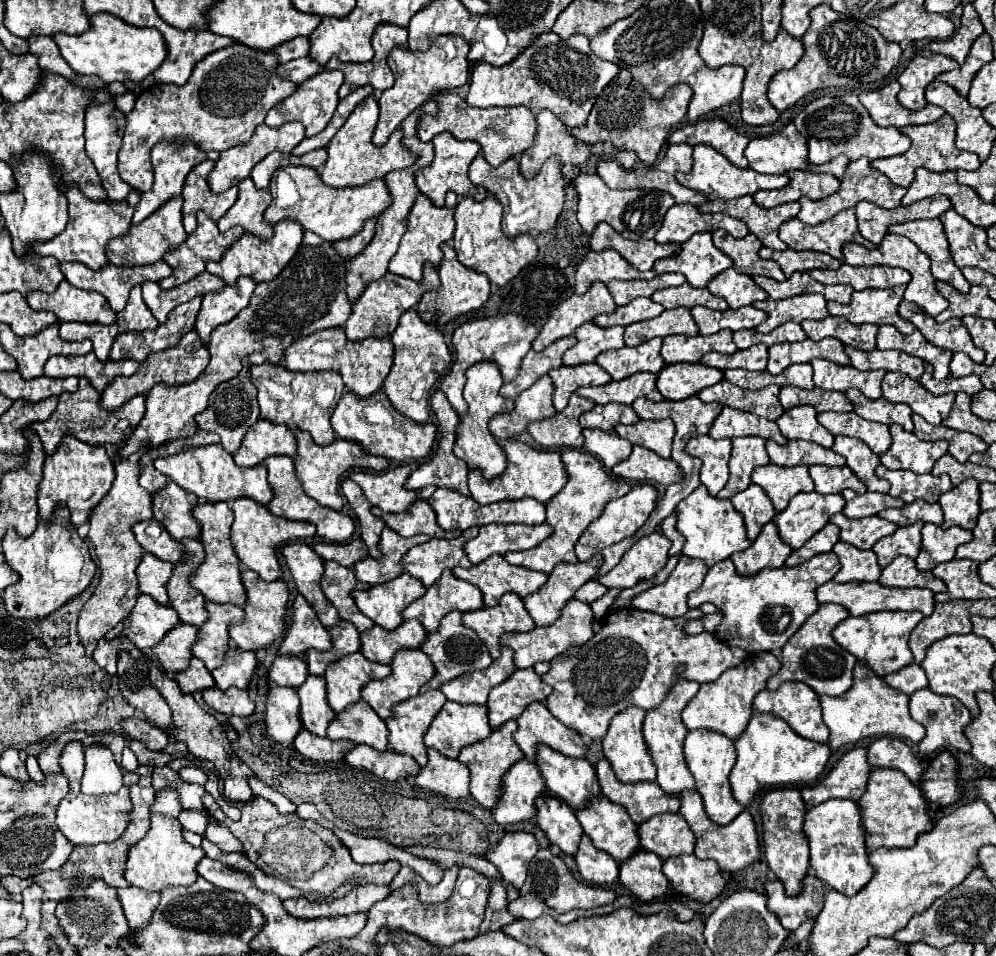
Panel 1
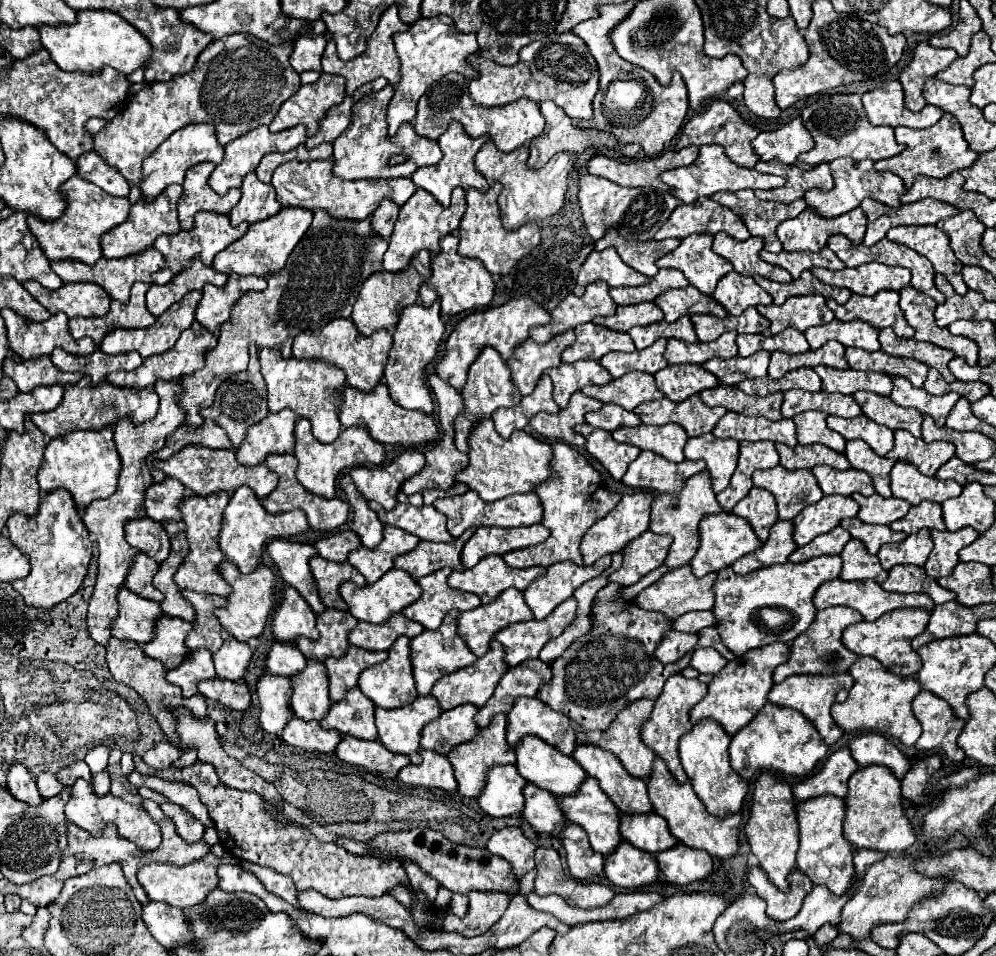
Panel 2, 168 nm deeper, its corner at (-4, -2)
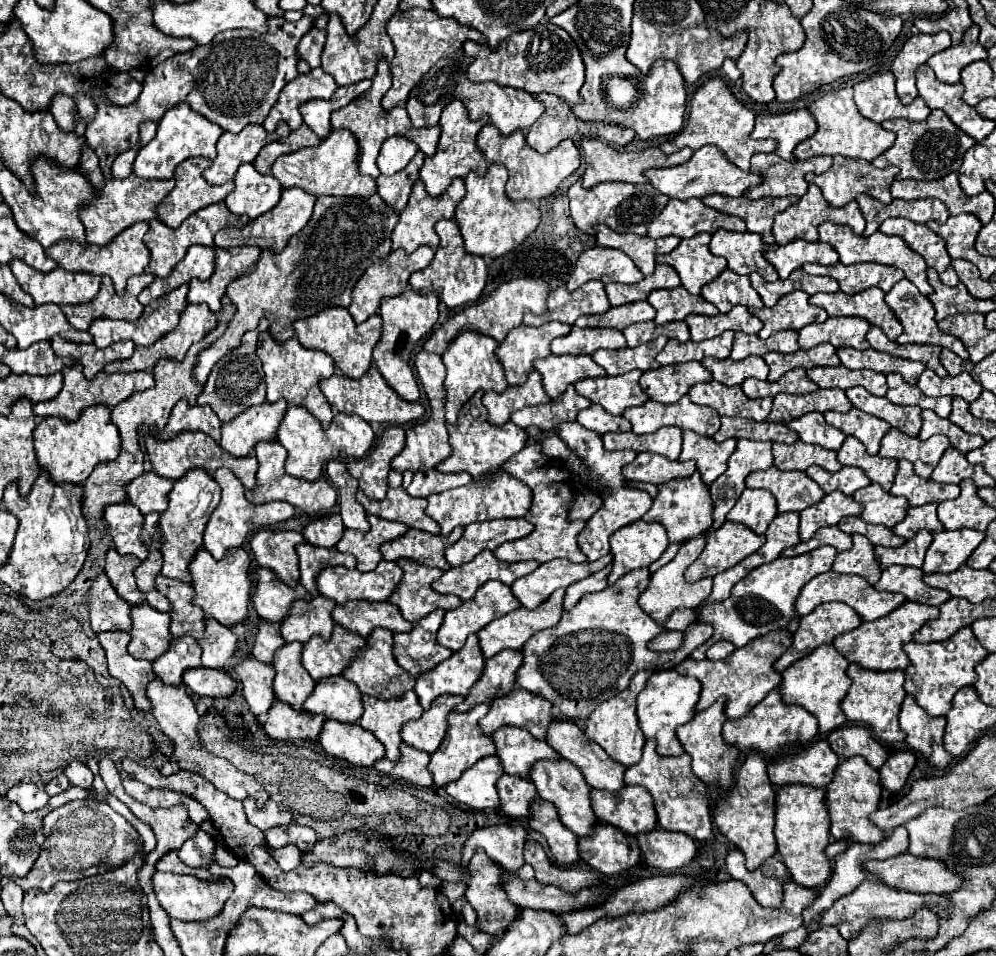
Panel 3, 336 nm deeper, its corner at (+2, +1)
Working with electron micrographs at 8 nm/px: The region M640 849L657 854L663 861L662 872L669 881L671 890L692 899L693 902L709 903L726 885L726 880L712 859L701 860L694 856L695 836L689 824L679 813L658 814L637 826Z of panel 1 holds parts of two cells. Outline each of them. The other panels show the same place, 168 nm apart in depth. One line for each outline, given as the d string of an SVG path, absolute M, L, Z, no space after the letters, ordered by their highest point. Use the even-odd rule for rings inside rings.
M679 813L658 814L637 826L640 849L666 858L694 854L695 836Z
M685 854L663 860L662 872L671 890L692 899L693 902L709 903L726 885L726 880L712 859L701 860L694 854Z

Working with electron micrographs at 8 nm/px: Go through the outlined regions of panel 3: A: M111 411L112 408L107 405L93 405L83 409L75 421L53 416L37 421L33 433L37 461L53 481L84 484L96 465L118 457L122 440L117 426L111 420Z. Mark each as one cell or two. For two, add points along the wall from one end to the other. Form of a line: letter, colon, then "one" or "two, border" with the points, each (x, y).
A: one

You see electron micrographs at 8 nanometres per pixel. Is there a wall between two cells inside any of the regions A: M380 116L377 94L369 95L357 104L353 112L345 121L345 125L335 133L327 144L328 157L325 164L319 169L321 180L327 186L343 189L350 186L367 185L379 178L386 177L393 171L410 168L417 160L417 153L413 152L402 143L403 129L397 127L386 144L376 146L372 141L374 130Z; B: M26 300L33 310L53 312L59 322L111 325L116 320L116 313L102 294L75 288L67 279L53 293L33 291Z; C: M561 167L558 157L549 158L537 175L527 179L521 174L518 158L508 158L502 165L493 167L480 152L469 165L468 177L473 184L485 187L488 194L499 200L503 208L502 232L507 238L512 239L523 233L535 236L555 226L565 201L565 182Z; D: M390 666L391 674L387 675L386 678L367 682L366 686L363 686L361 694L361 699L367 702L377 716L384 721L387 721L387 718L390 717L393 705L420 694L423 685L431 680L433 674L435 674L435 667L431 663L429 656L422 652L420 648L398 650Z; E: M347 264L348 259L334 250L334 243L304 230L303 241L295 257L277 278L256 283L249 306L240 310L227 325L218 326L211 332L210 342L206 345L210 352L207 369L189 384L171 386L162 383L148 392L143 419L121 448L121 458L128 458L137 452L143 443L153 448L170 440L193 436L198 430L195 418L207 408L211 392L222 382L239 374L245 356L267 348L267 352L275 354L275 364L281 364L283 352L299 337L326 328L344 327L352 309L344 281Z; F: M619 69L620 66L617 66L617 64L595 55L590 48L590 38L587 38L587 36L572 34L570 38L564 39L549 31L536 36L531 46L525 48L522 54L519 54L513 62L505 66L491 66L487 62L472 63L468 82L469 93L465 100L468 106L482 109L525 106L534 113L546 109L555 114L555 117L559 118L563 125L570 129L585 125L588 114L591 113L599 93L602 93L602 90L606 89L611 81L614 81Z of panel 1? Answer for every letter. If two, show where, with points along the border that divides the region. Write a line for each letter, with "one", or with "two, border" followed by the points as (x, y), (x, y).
A: one
B: one
C: one
D: one
E: one
F: one

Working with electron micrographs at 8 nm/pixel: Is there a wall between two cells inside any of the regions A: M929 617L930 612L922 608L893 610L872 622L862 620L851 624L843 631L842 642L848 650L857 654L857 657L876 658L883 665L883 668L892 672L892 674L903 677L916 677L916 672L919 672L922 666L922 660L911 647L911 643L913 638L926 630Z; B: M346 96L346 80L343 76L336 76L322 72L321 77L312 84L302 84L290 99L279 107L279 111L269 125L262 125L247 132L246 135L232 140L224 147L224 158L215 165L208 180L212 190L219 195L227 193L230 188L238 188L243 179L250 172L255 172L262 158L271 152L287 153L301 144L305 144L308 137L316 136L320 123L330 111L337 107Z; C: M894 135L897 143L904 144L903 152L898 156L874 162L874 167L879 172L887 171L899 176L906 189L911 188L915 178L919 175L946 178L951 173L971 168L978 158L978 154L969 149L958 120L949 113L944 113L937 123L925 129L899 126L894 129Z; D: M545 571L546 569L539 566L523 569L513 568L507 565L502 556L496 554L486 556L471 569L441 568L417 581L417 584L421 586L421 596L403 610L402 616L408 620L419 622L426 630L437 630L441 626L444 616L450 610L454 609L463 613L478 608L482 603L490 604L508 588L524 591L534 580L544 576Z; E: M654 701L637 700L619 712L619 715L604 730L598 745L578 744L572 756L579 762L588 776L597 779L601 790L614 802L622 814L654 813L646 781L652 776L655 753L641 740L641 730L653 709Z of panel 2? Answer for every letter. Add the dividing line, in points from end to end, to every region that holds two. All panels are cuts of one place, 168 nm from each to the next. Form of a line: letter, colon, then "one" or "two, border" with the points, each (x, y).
A: one
B: two, border (268, 125), (275, 132), (300, 124), (306, 130), (308, 136)
C: one
D: two, border (452, 569), (446, 580), (452, 586), (474, 593), (481, 603)
E: two, border (597, 745), (602, 749), (610, 751), (633, 776), (641, 777), (645, 781)

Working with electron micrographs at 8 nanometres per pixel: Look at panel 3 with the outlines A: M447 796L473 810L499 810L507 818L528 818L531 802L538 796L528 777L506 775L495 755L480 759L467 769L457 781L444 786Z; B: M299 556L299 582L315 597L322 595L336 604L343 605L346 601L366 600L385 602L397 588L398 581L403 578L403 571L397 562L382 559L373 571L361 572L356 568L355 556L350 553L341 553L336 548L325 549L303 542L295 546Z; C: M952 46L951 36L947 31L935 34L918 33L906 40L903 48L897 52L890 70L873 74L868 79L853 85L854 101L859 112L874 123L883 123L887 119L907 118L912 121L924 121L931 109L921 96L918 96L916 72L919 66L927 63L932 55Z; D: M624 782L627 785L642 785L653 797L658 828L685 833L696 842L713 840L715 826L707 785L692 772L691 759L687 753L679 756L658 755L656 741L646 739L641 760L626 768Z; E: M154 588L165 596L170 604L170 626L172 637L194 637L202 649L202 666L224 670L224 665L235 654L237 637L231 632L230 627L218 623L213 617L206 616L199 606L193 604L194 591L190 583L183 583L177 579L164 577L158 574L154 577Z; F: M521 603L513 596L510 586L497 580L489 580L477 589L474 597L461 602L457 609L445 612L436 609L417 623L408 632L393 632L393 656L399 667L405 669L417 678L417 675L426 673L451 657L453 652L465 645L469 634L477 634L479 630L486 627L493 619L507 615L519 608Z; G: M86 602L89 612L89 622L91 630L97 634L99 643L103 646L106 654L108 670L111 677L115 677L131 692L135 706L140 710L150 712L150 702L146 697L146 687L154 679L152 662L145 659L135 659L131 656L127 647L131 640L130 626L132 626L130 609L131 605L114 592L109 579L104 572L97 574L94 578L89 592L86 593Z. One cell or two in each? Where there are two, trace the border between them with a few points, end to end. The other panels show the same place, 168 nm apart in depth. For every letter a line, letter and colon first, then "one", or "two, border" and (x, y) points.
A: two, border (503, 773), (495, 783), (498, 809)
B: two, border (355, 568), (341, 565), (323, 568), (315, 577), (315, 587), (319, 594)
C: two, border (890, 69), (894, 77), (896, 96), (904, 104), (918, 96)
D: one
E: two, border (205, 615), (203, 618), (204, 632), (198, 641)
F: two, border (446, 612), (438, 627), (435, 640), (454, 651)
G: two, border (128, 631), (122, 629), (106, 630), (97, 634)

